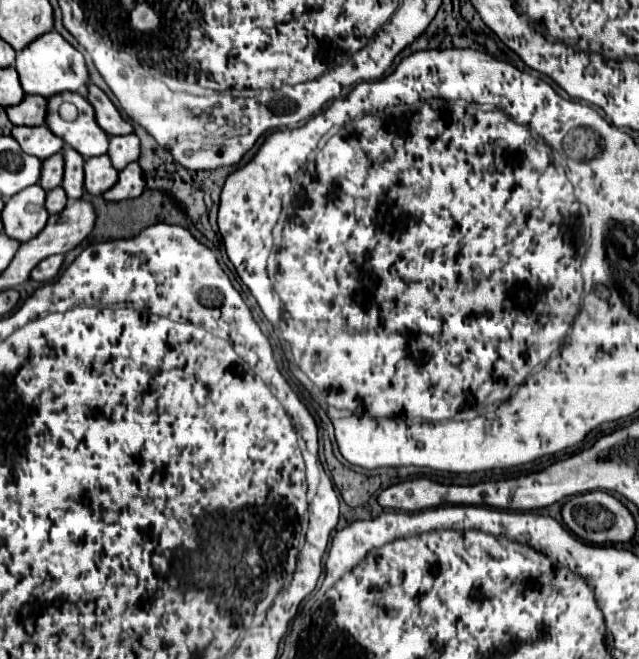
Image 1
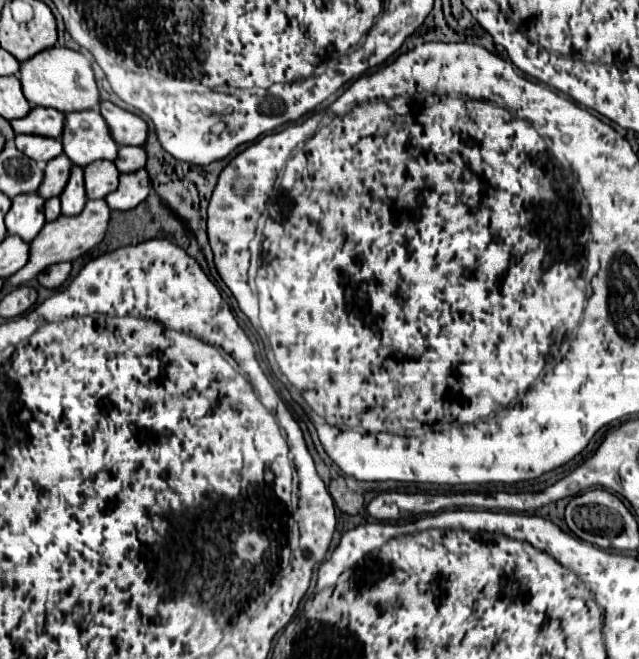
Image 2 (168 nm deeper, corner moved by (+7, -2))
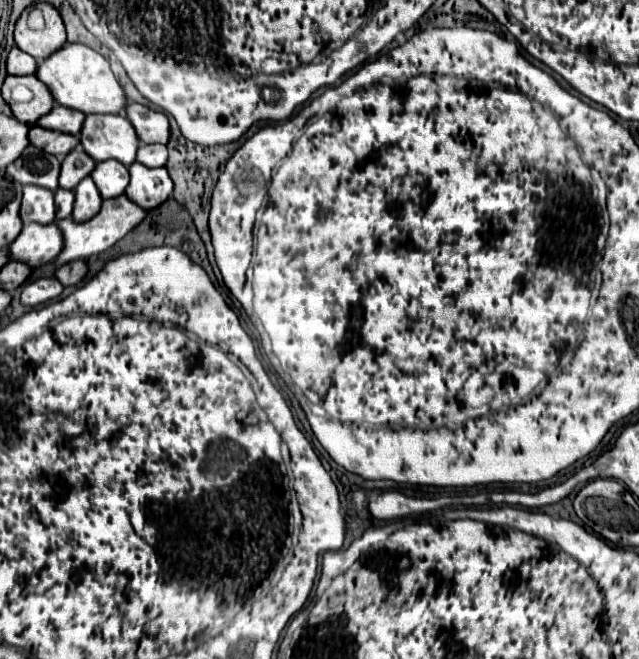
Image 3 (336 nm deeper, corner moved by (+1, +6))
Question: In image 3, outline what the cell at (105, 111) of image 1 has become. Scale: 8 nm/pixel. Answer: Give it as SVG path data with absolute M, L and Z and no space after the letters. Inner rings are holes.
M128 104L126 118L132 122L140 142L144 144L166 144L170 138L168 118L162 112L156 112L142 104Z

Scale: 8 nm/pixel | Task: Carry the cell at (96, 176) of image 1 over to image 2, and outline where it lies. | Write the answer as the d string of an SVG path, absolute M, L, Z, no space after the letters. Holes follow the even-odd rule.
M94 162L84 168L88 198L104 198L118 188L118 168L114 162Z

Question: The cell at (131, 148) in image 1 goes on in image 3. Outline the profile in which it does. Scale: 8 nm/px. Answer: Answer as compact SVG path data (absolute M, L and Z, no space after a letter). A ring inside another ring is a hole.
M154 144L154 146L138 146L138 154L136 154L136 162L148 166L148 168L158 168L164 166L168 160L168 152L164 144Z

